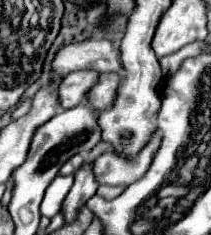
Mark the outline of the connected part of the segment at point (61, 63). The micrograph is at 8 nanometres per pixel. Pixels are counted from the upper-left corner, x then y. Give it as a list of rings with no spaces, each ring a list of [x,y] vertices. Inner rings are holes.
[[[91,37],[81,43],[65,45],[53,61],[53,73],[67,75],[77,69],[95,69],[101,73],[107,71],[123,73],[119,49],[115,47],[113,41],[103,37]]]

